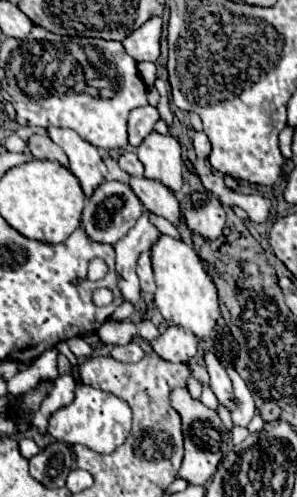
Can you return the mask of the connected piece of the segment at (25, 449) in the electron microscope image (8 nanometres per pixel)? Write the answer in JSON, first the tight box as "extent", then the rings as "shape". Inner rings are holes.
{"extent":[18,438,41,460],"shape":[[[28,438],[20,439],[20,443],[18,443],[18,445],[20,445],[20,453],[22,453],[22,455],[24,455],[24,457],[26,457],[28,460],[30,457],[38,454],[41,450],[37,444],[32,441],[32,439]]]}

